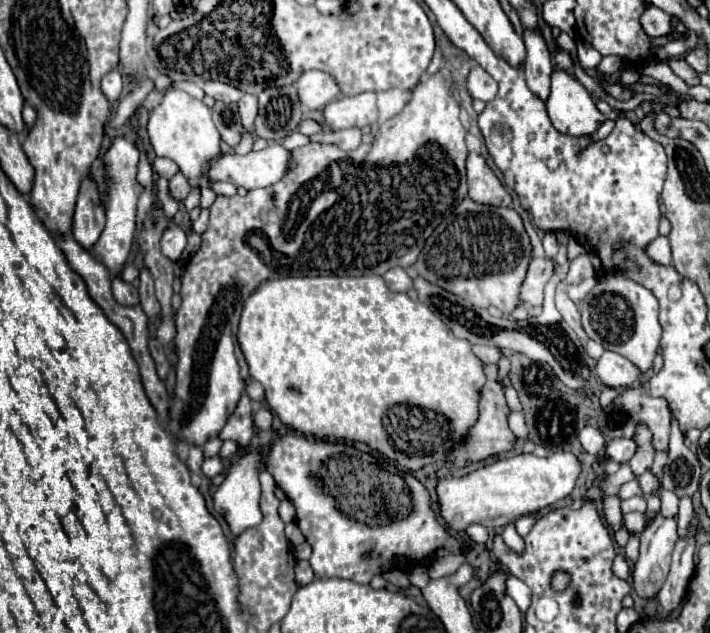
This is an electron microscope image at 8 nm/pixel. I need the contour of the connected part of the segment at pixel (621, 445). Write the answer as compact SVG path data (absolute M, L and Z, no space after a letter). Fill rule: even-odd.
M616 438L616 440L610 440L606 444L606 454L614 462L630 462L630 458L634 456L634 450L638 450L638 446L636 446L634 440Z

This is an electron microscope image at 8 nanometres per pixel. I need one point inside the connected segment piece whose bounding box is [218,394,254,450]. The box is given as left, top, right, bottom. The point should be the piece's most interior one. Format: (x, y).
(239, 429)

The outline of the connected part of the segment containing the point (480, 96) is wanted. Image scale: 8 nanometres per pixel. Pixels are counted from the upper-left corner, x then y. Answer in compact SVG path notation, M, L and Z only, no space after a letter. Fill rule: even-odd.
M474 66L468 74L468 92L476 100L490 102L498 92L498 84L494 82L494 78L490 78L490 74L486 74L486 70Z

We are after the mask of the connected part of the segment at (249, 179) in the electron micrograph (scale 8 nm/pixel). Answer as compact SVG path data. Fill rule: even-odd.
M270 142L268 148L250 152L246 156L222 154L216 162L210 164L208 176L214 182L224 180L232 182L234 186L254 190L280 182L292 164L294 160L290 158L290 150L286 150L280 142Z

